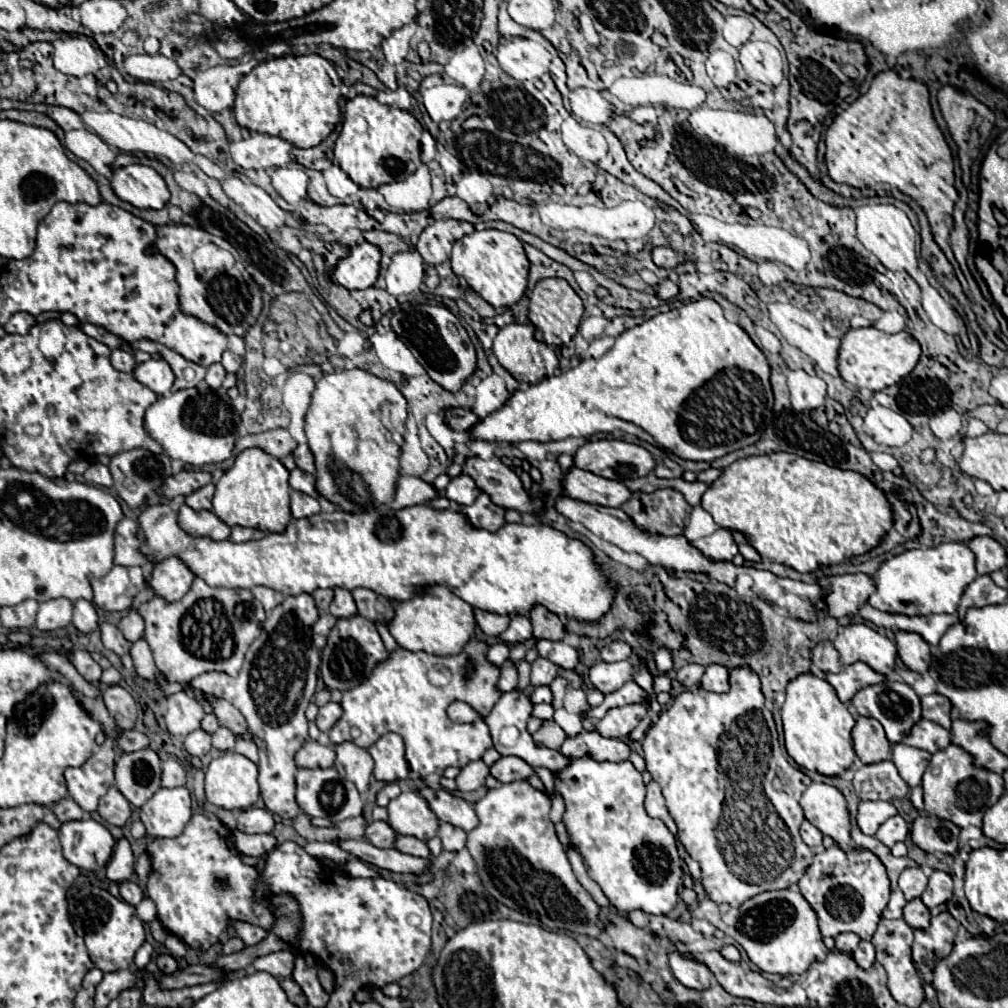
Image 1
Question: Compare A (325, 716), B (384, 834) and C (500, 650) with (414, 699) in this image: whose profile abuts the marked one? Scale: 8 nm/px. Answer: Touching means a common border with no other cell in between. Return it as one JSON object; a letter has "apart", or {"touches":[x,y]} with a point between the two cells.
{"A":{"touches":[337,720]},"B":"apart","C":{"touches":[488,660]}}

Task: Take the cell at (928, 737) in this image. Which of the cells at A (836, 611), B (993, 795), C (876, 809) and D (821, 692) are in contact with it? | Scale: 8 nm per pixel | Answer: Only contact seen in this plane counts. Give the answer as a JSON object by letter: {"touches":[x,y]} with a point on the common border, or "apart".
{"A":"apart","B":{"touches":[941,748]},"C":"apart","D":"apart"}

